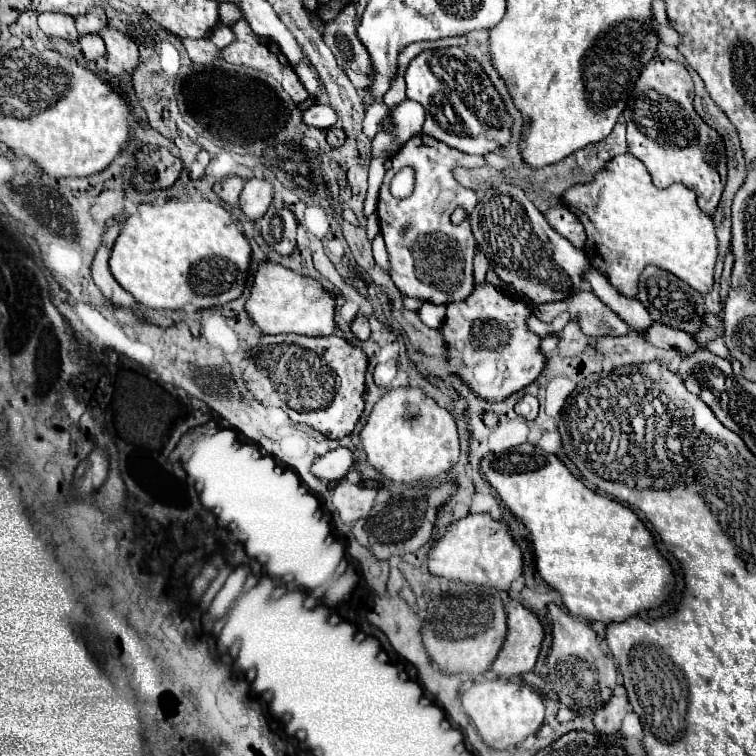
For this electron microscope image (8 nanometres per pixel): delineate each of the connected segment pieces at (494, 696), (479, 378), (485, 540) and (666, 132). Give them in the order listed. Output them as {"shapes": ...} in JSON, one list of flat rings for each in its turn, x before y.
{"shapes":[[[472,681,462,693,462,707,472,719,482,741,498,751,516,747,530,735,534,735,544,721,544,701,542,695,524,683,512,681]],[[488,283,478,285,466,301,450,303,446,307,448,321,444,319,440,331,444,337,444,345,448,349,448,365,454,369,454,375,472,389,476,397,492,403,504,401,506,397,528,387,542,373,544,357,540,353,540,337,526,329,526,319,530,315,532,307,528,303,522,303,518,299,514,301]],[[470,513,440,533,428,553,428,571,436,577,494,587,508,591,510,583,522,575,522,551,512,541,508,529,488,513]],[[656,55,642,69,634,85,634,95,622,115,628,127,628,151,636,159,642,159,654,185,662,189,682,181,696,193,700,209,712,215,726,187,726,147,718,131,706,125,694,111,694,83,688,69]]]}

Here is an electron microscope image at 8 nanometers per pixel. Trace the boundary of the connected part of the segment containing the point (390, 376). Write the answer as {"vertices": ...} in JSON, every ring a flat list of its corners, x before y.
{"vertices":[[388,361,384,365,378,365,374,371,374,383,382,389,392,389,394,377,396,377,396,361]]}

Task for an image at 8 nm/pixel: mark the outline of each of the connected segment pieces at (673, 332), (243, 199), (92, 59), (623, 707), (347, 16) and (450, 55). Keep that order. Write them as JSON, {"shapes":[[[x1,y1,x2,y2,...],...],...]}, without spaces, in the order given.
{"shapes":[[[652,323,644,333,640,333,650,345,654,347,660,347,660,349,680,349,682,353,694,353,698,349,696,341,692,339,692,335,688,333,682,333,678,329,670,329,666,325,658,325,658,323]],[[252,177,244,183,242,195,240,195,240,209,244,211,248,221,252,223,260,221,260,217,266,215,270,201,272,201,272,185,268,181]],[[90,35,90,37,80,37,80,47,82,47,82,53,86,57,88,63,96,63,100,57,106,57,106,47,104,47,104,41,100,35]],[[624,693,612,695,610,701,594,715,596,731,600,731,602,735,608,735,608,737,620,733,622,721,628,711,630,711,630,703,628,703,626,695]],[[348,5,332,23,326,23,324,43,334,53,340,69,350,77,352,85,362,91,372,81,372,65,366,47,358,41,354,13,354,5]],[[446,47,446,49,434,49,434,51,420,53,416,59,410,61,404,79,406,79,406,97,412,101,418,101,426,111,426,121,424,121,422,133,426,133,462,153,468,153,468,155,486,155,486,153,494,151,496,147,502,147,508,143,512,119,506,113,504,103,498,97,498,93,492,87,486,73,460,47]]]}

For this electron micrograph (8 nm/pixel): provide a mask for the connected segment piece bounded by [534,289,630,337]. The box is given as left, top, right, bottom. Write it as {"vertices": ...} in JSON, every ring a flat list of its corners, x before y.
{"vertices":[[582,289,566,301,534,307,534,315,542,323,552,323,564,311,570,313,570,319,576,321,580,331,588,337,626,335,630,331,630,325,626,325,626,321,622,321,622,317,606,307,590,289]]}

